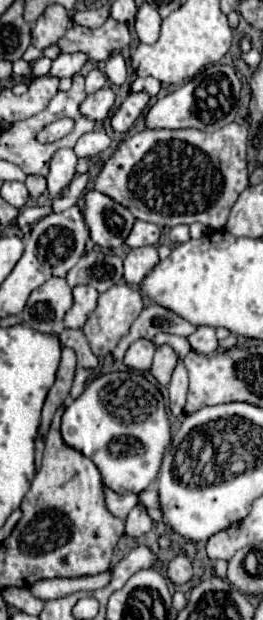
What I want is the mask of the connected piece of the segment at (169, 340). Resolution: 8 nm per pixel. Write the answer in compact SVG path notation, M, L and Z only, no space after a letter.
M167 332L157 334L157 336L153 338L153 344L155 344L155 346L161 346L161 344L169 344L169 346L173 346L173 350L179 354L179 358L183 358L183 356L191 350L187 338L183 338L183 336L175 336L175 334L167 334Z

